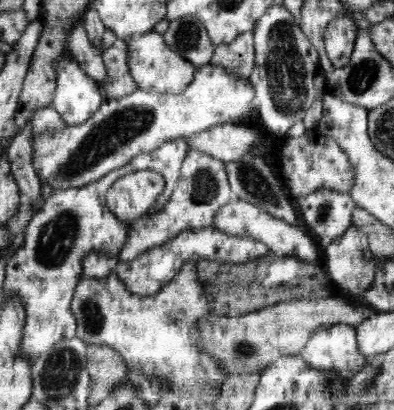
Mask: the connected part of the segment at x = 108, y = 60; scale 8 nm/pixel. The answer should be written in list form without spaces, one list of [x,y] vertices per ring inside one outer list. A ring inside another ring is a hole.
[[[117,38],[109,49],[103,49],[102,59],[106,67],[106,80],[100,86],[104,101],[107,97],[116,100],[138,90],[127,66],[129,53],[125,39]]]

